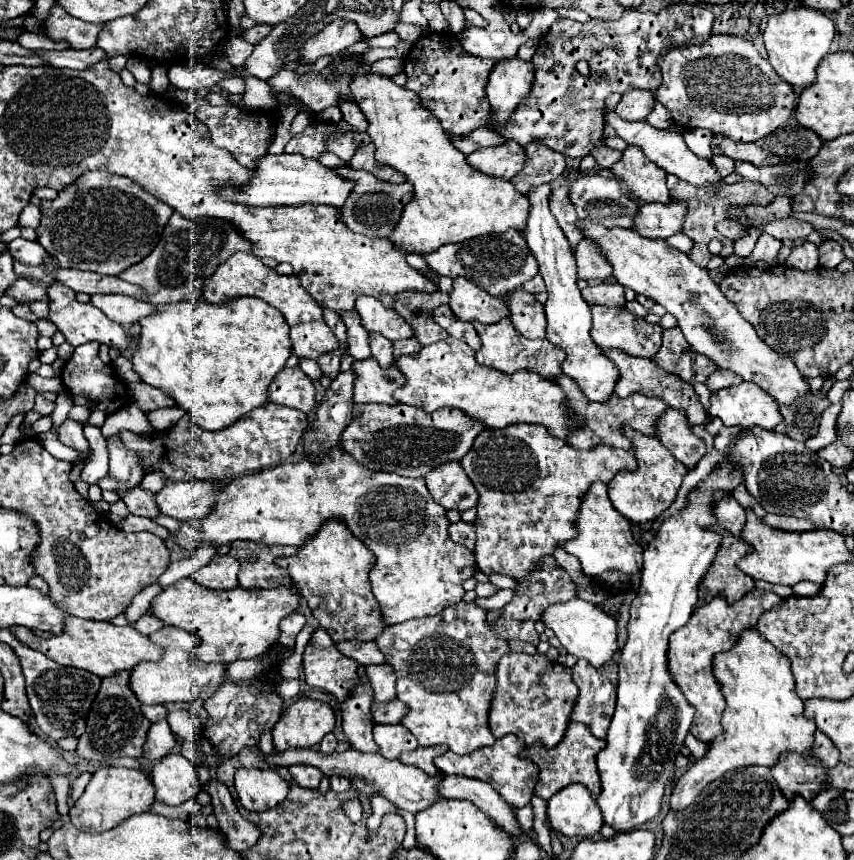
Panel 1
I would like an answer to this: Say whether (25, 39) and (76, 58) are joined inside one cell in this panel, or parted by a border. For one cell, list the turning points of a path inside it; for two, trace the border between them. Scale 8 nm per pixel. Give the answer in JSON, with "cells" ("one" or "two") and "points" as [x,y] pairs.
{"cells":"two","points":[[36,51],[58,51],[70,48]]}

